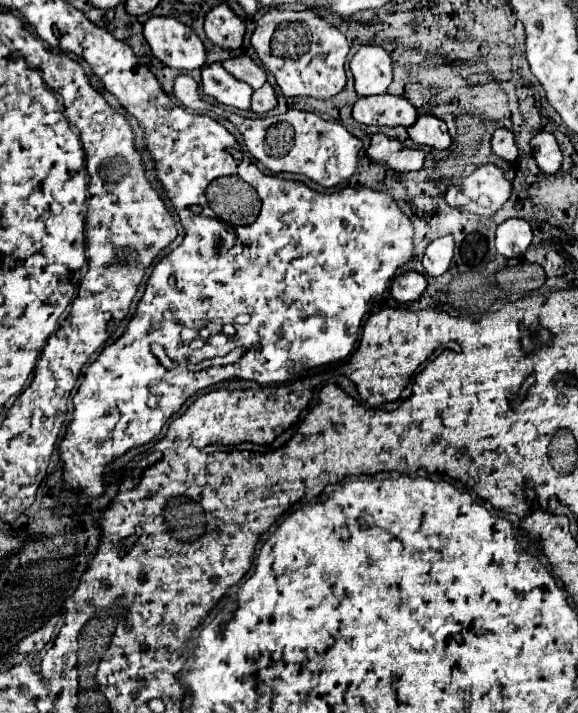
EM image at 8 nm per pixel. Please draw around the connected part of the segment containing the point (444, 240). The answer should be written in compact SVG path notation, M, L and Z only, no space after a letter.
M444 235L440 239L434 239L426 251L424 251L424 259L422 259L422 265L426 269L428 275L432 277L438 277L442 275L448 265L450 265L450 259L452 259L452 249L454 249L454 239L452 235Z

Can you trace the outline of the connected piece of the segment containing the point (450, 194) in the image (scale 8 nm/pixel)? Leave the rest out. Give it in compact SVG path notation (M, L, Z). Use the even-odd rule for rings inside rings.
M488 163L480 165L460 185L448 187L444 197L450 207L490 217L504 205L510 191L512 183L504 179L502 169Z

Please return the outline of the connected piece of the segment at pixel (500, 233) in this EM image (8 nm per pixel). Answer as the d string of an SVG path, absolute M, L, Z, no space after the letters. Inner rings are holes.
M506 219L496 229L496 251L504 257L520 257L532 241L532 227L524 219Z

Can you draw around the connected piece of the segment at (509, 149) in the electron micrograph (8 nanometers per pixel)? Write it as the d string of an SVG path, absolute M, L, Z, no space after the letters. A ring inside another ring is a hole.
M496 129L494 131L492 153L502 157L504 161L514 161L518 157L518 147L514 143L514 135L508 129Z

